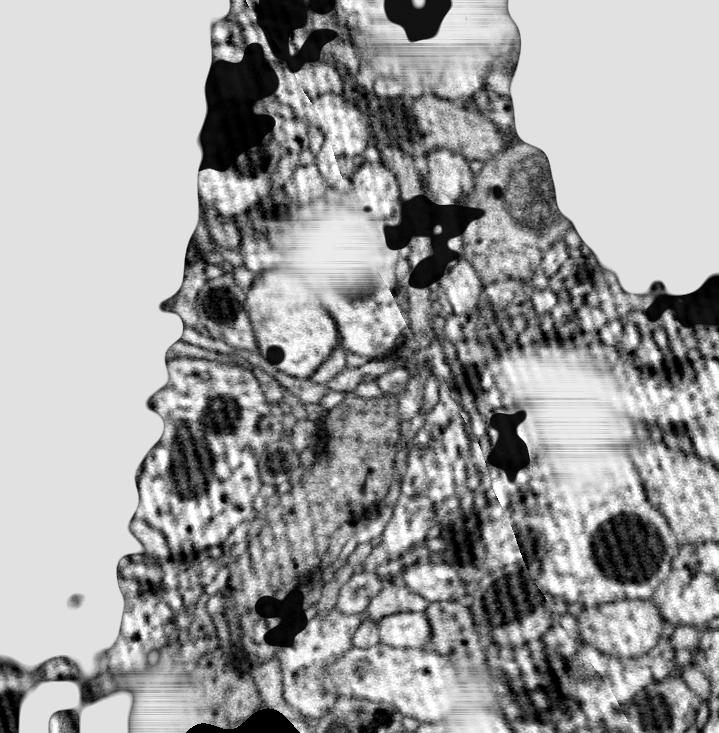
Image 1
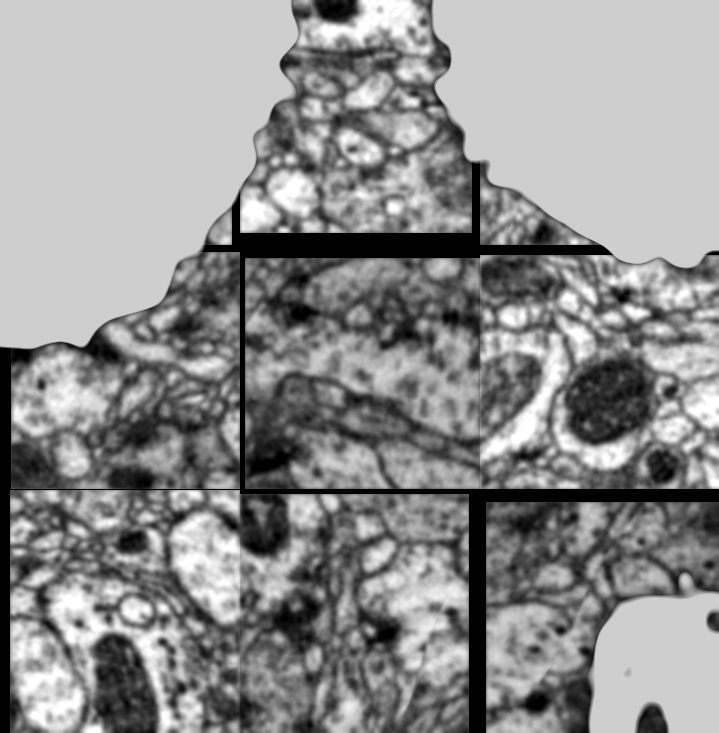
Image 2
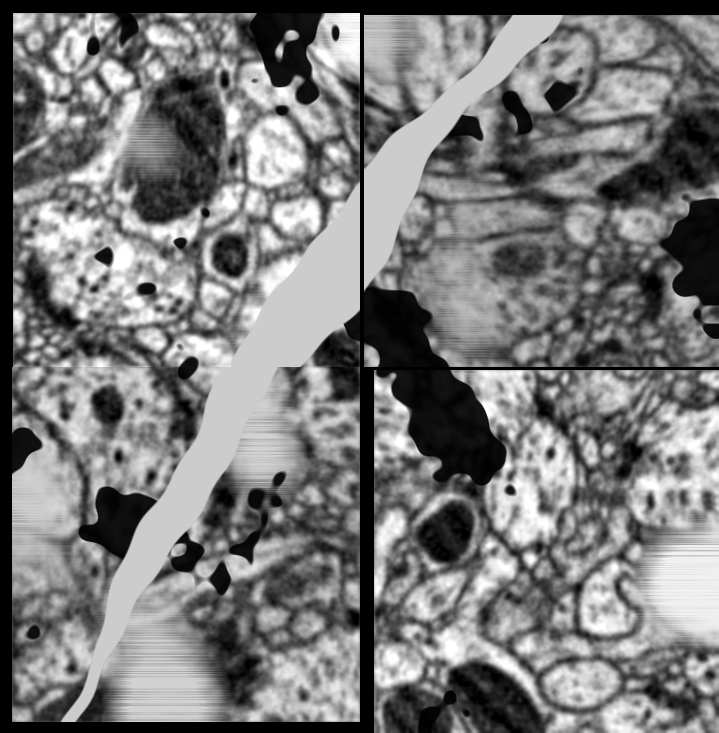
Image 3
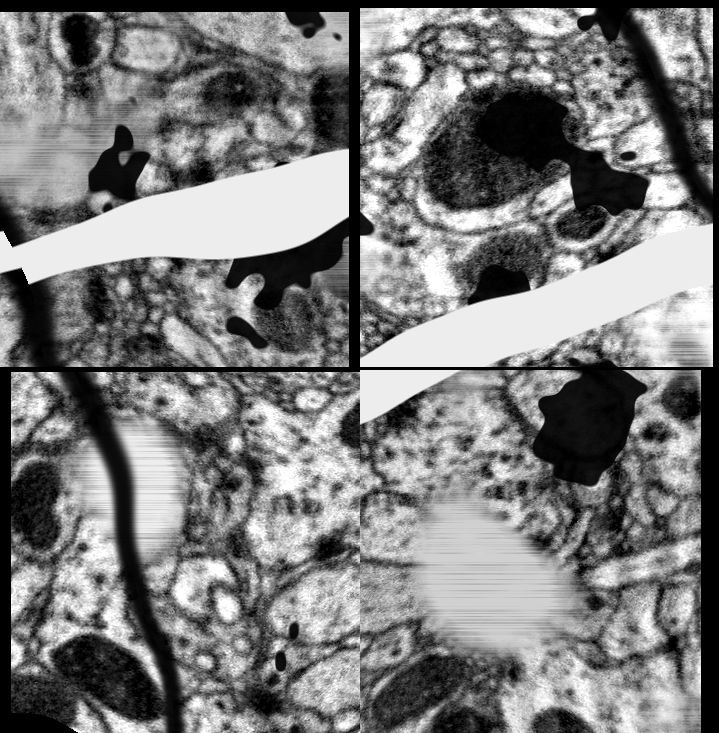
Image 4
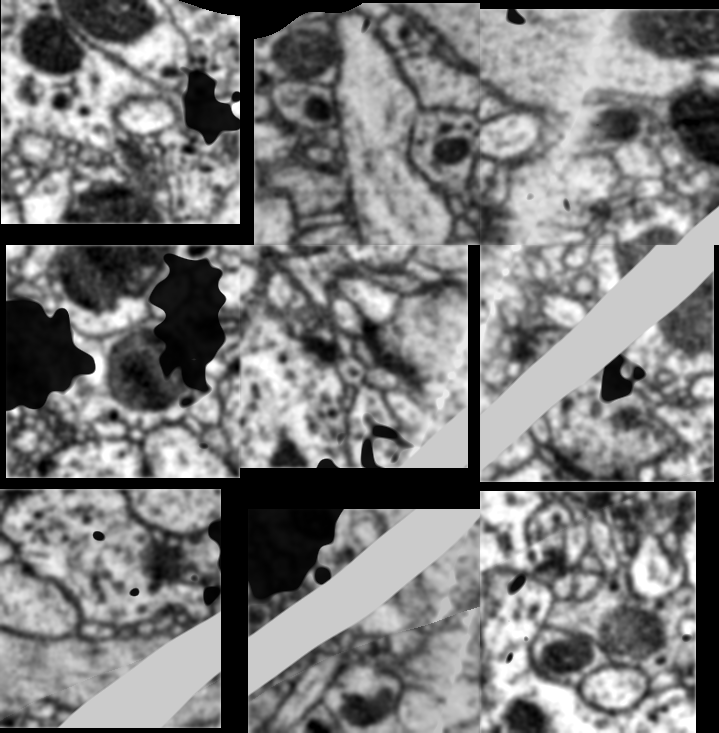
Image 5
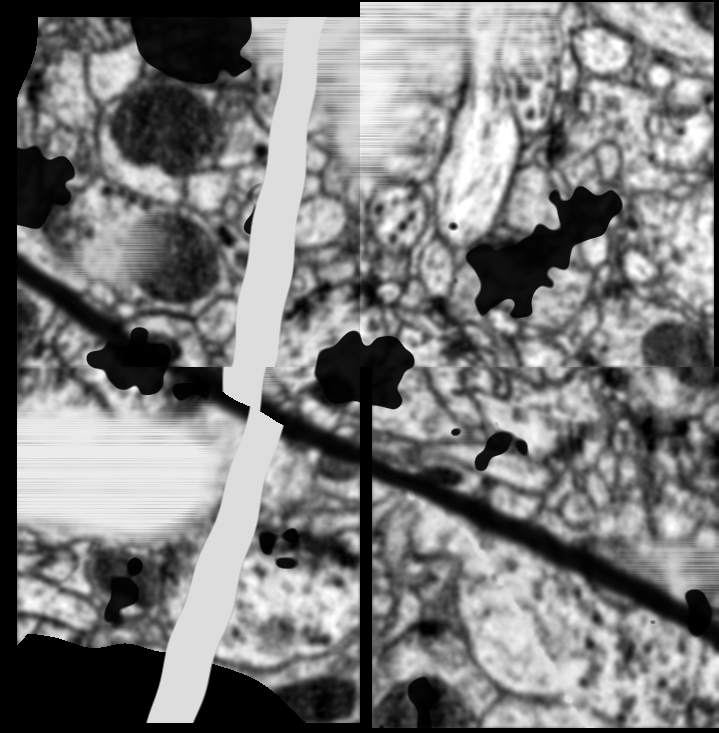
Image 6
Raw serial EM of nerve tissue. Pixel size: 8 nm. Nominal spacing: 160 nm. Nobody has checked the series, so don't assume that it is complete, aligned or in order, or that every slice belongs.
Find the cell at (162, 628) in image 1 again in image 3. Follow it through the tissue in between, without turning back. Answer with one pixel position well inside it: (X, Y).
(73, 652)

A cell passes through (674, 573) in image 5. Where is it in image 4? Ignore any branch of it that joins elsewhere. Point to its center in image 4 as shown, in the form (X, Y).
(191, 595)

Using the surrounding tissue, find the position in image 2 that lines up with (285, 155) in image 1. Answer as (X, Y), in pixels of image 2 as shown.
(647, 412)

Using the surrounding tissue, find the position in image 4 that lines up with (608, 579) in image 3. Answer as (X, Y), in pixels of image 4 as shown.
(197, 583)

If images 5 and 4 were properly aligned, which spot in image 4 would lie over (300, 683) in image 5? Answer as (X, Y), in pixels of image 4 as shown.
(575, 568)

